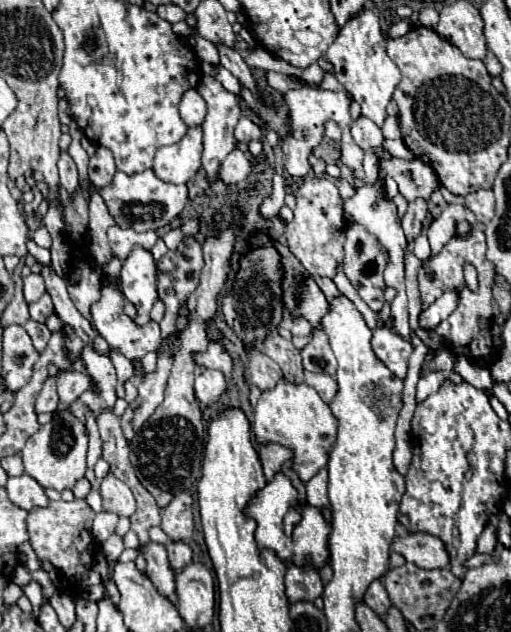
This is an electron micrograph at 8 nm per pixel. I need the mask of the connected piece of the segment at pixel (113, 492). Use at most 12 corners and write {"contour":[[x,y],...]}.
{"contour":[[111,472],[99,480],[103,510],[135,512],[131,490]]}

